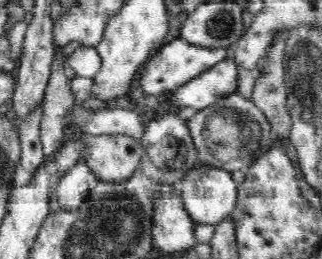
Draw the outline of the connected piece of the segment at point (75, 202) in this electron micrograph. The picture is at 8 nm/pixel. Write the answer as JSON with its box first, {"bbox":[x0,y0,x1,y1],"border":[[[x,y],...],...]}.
{"bbox":[54,160,99,210],"border":[[[78,160],[59,180],[54,193],[54,206],[58,210],[77,210],[90,196],[99,179],[86,162]]]}

